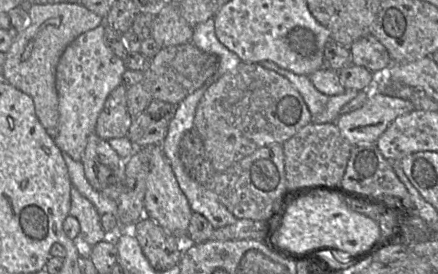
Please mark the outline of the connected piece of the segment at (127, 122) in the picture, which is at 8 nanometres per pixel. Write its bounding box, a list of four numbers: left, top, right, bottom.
[95,84,133,140]

